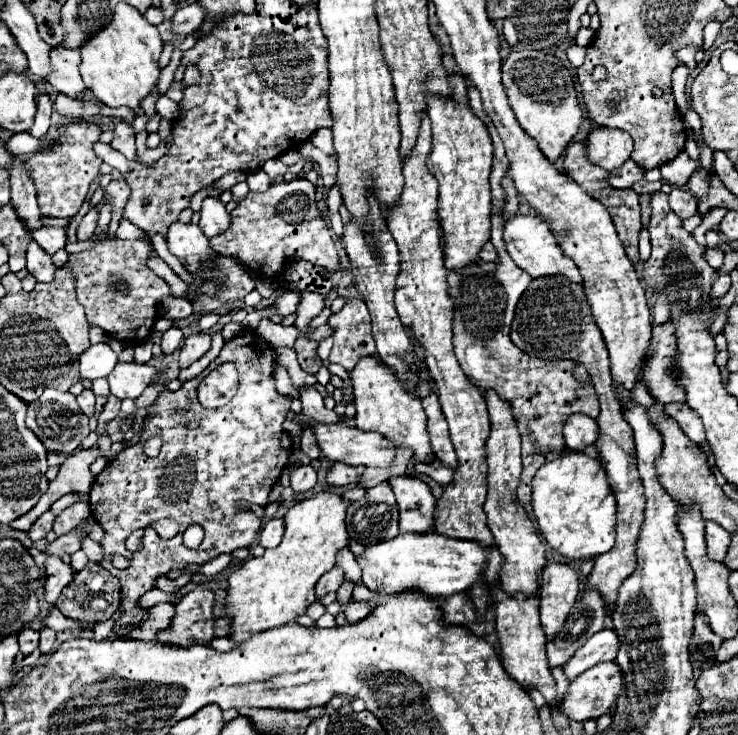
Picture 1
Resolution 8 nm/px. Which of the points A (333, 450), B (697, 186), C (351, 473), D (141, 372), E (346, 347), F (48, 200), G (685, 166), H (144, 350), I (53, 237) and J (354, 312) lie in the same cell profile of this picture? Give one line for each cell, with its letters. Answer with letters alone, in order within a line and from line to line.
A
B
C
D
E J
F
G
H
I

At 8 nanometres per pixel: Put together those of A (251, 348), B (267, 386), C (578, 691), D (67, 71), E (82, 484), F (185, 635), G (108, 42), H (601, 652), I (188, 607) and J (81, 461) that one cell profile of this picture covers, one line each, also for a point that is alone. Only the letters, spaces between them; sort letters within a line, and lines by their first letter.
A B
C
D
E J
F I
G
H

